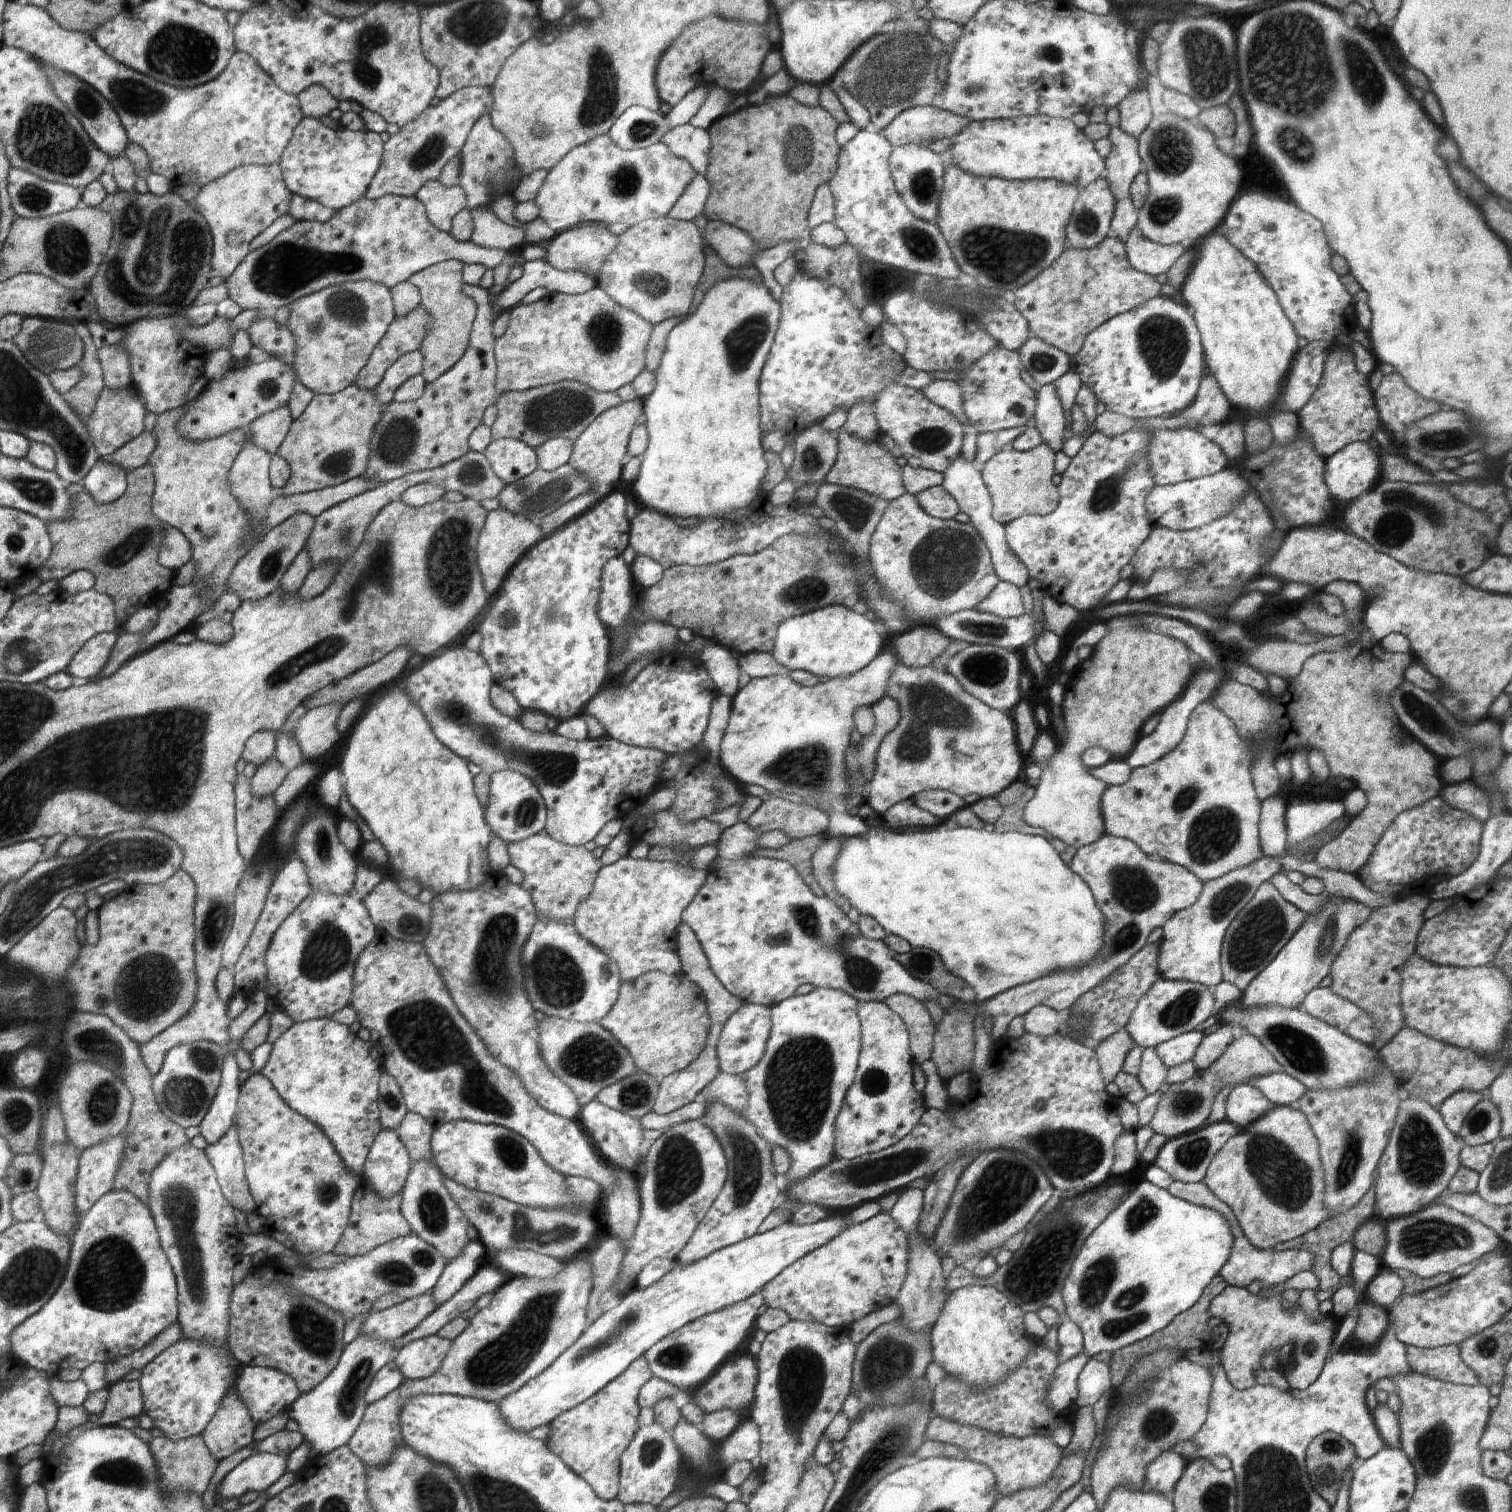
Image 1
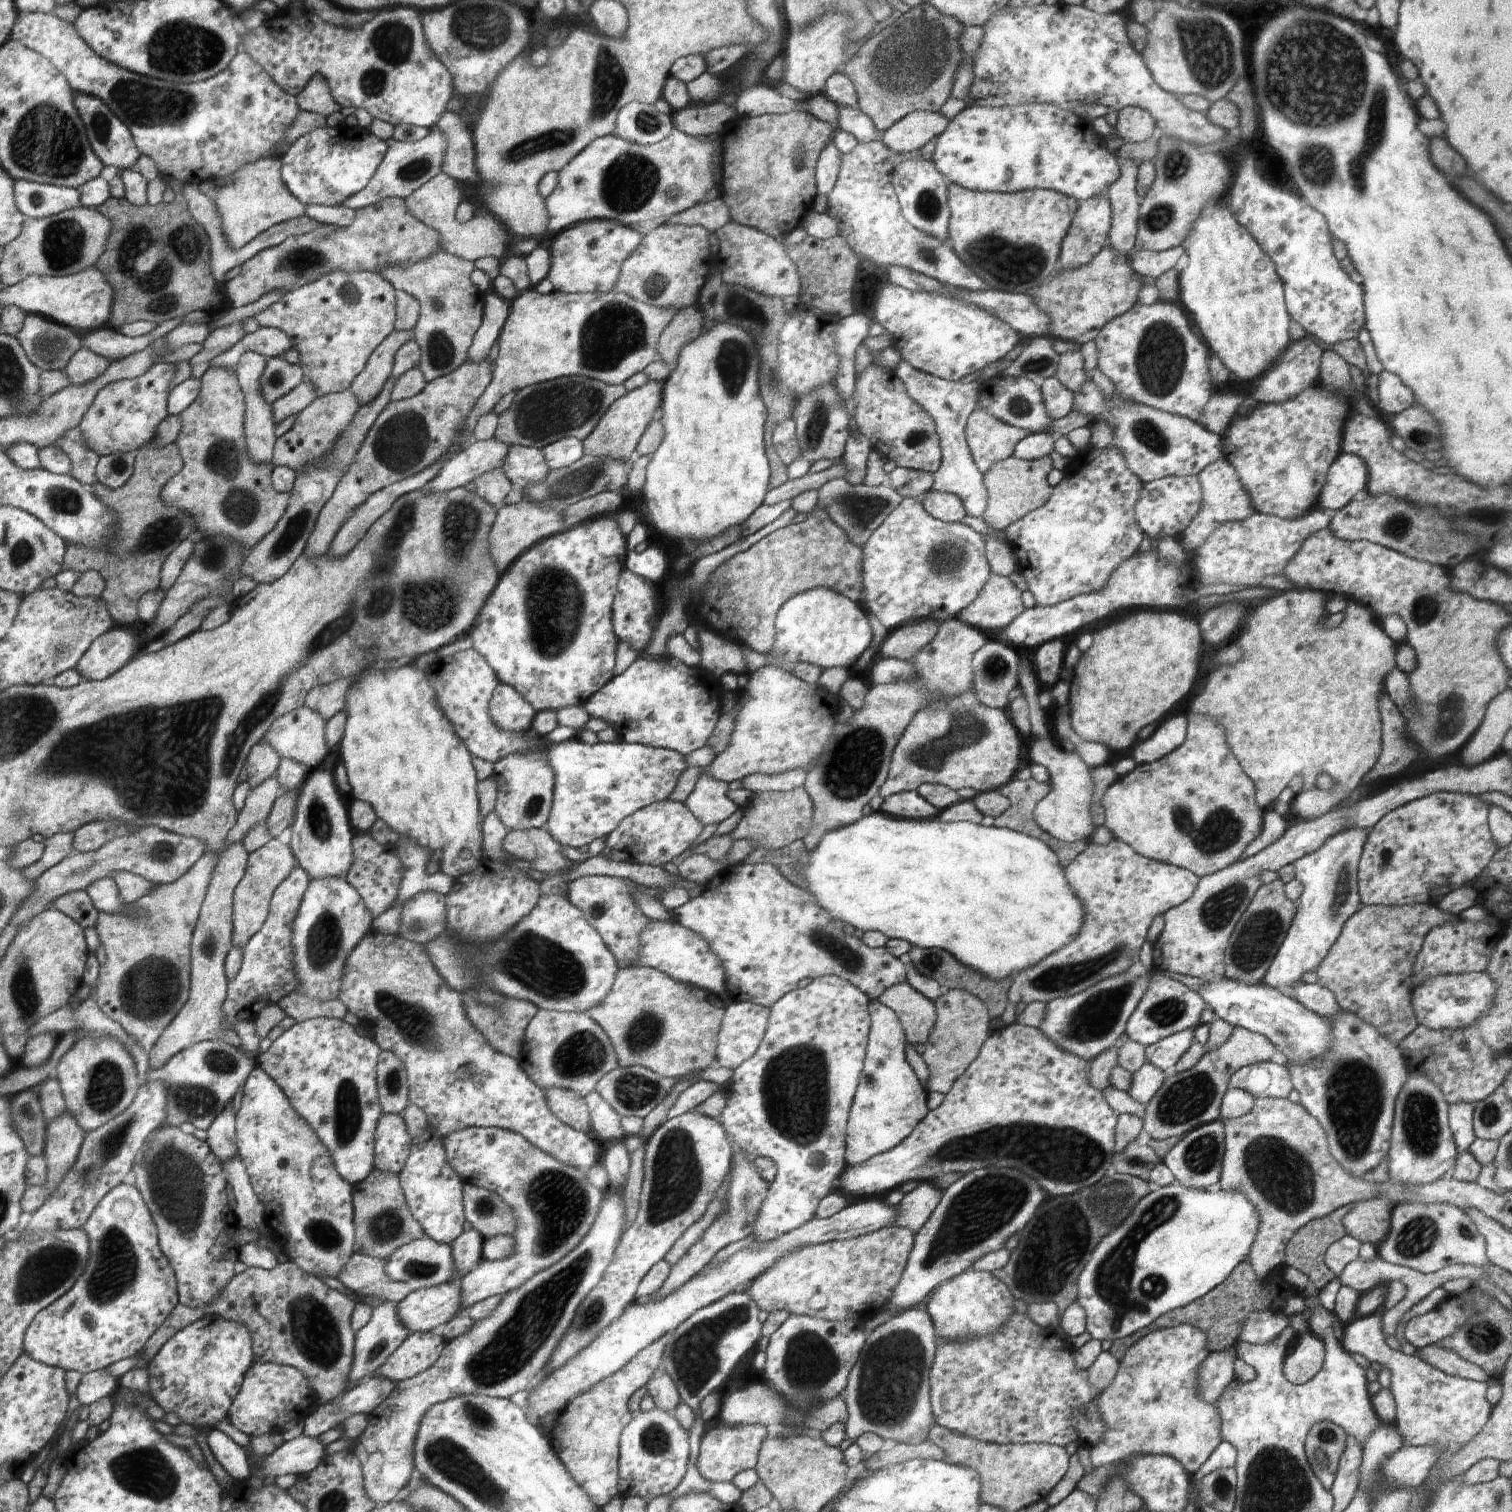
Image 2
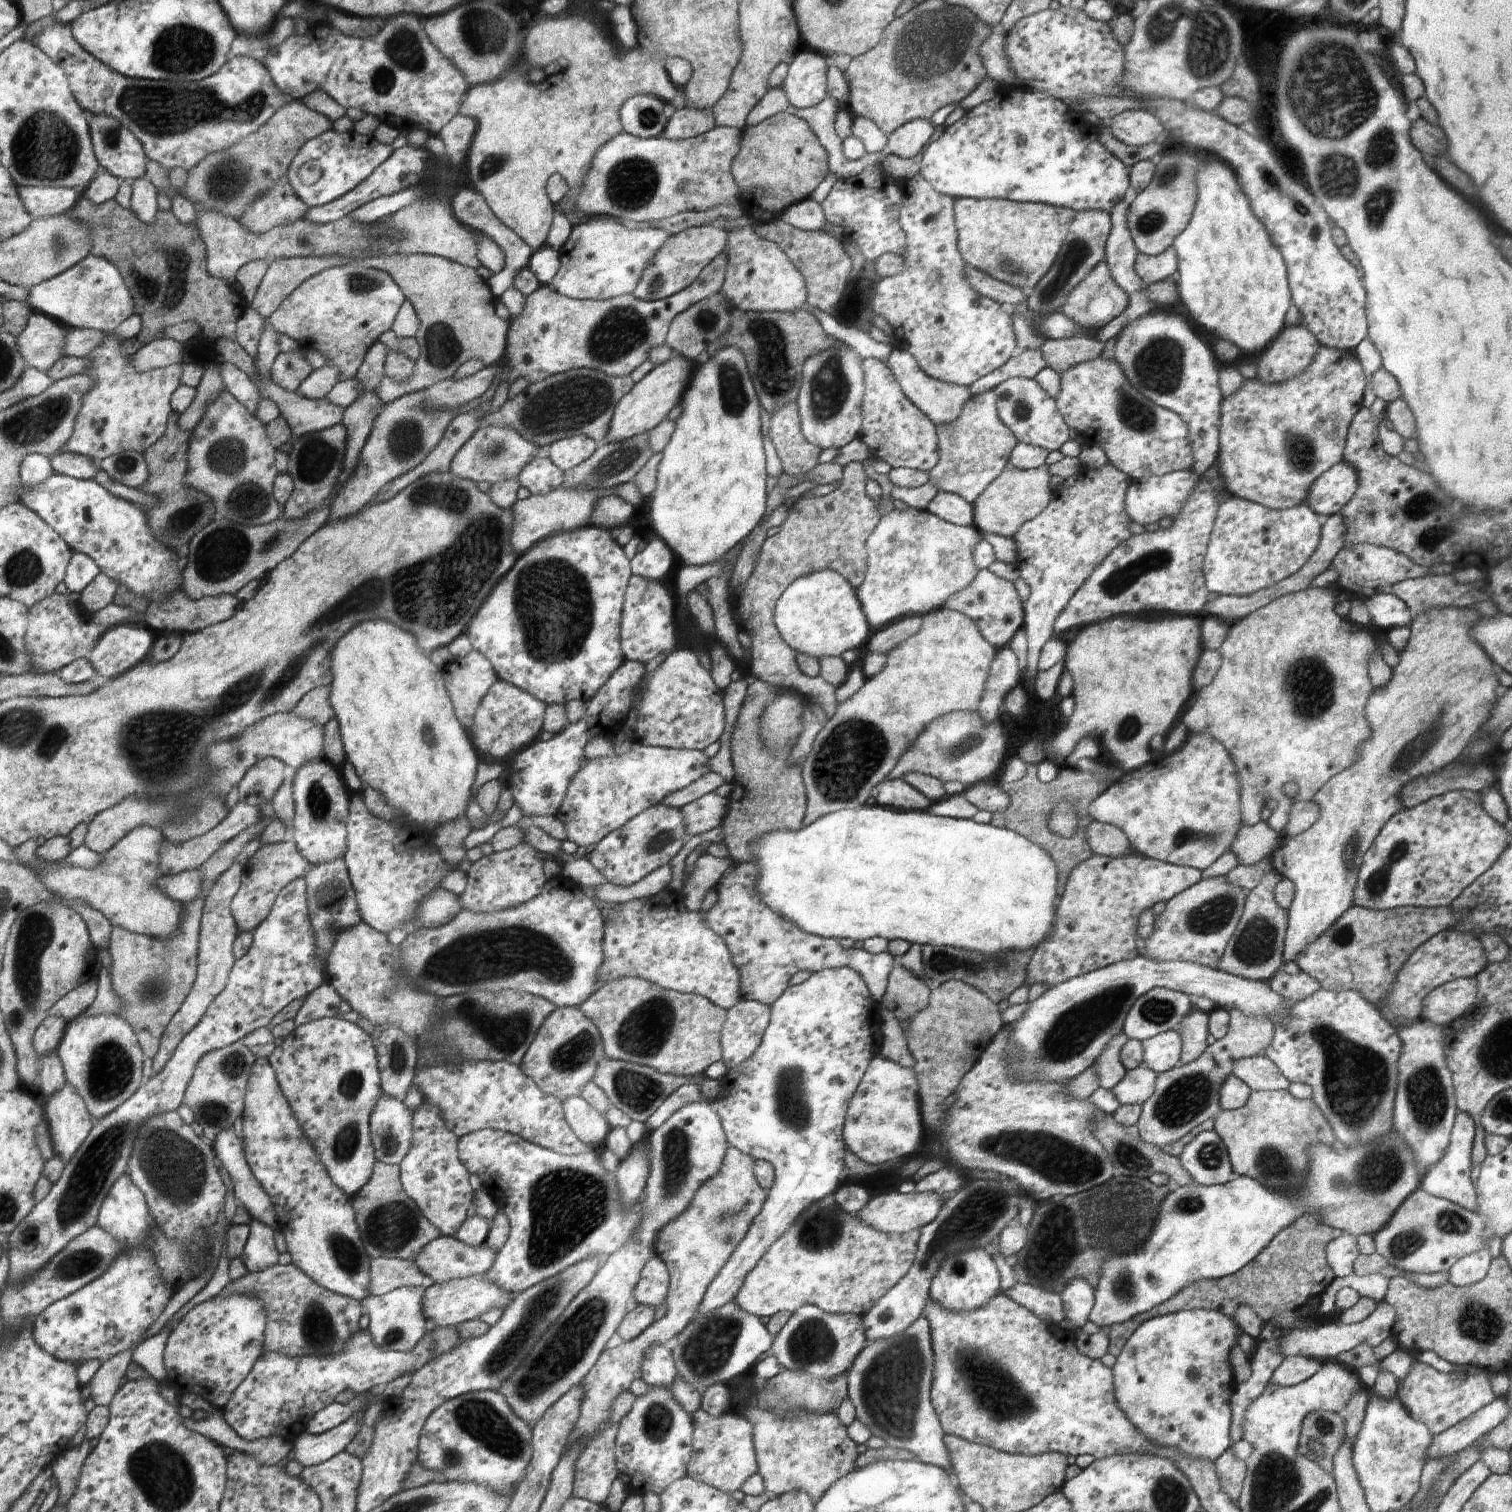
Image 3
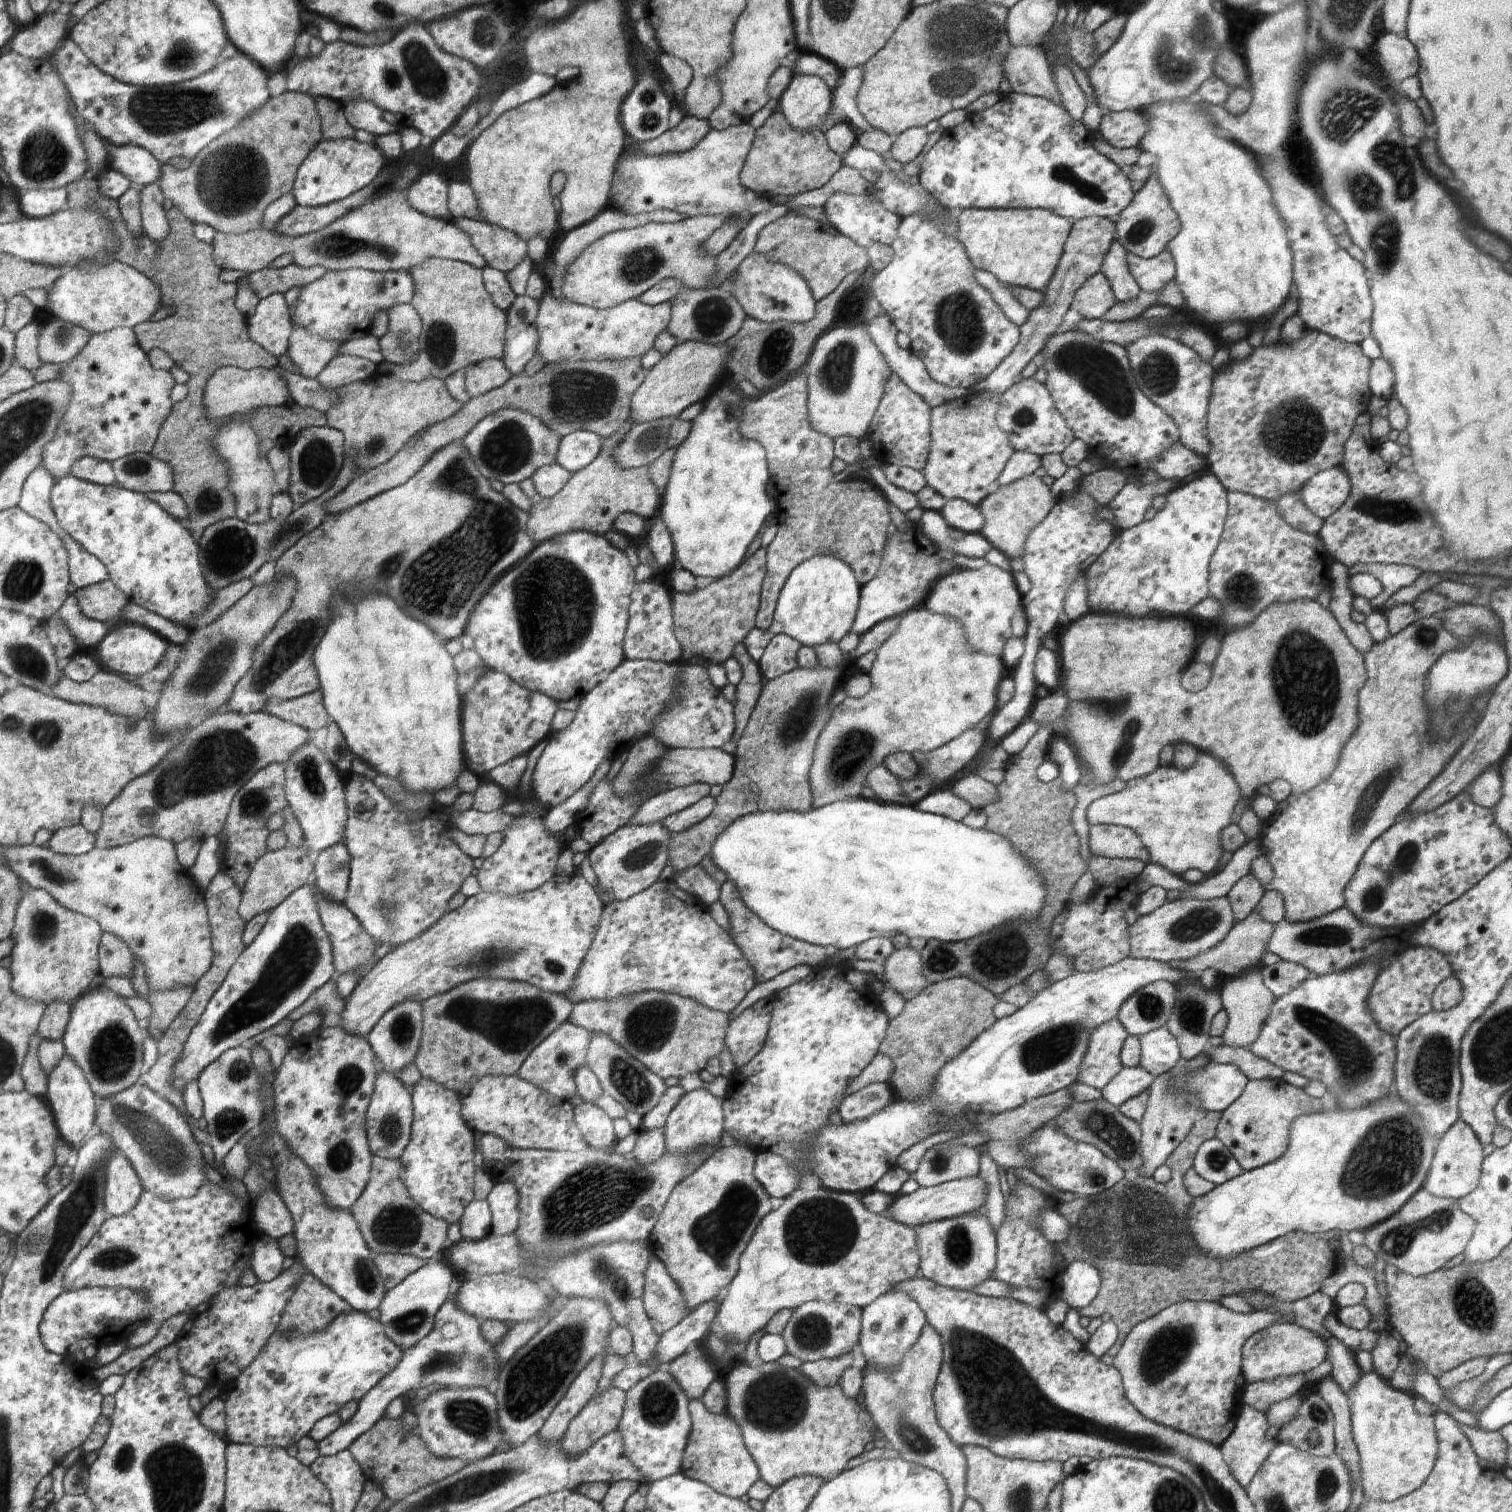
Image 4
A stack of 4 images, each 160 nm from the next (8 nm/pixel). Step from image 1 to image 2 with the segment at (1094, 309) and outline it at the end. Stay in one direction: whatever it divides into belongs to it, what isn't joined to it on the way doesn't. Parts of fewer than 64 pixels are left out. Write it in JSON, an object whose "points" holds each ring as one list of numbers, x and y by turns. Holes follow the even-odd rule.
{"points":[[1108,245,1088,265,1062,269,1047,283,1038,286,1038,290,1030,298,1036,308,1049,316,1049,336,1052,339,1060,338,1082,346,1095,340,1108,322,1120,317,1138,302,1143,283,1126,257,1117,254]]}

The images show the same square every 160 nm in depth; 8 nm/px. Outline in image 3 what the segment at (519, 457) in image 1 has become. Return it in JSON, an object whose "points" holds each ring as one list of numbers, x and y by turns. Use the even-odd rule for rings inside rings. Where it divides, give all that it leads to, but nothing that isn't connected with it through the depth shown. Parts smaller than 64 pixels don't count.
{"points":[[546,453,538,454,517,477,521,486,528,488,531,495,545,495,562,486,564,472]]}

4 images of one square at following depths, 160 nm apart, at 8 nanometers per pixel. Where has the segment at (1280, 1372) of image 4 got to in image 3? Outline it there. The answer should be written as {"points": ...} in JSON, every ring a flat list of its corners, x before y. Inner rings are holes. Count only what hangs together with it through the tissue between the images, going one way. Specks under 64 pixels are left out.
{"points":[[1382,1300,1377,1303,1377,1307,1372,1314,1369,1314,1359,1323,1350,1323,1347,1325,1330,1323,1320,1325,1318,1328,1293,1329,1292,1332,1284,1331,1279,1338,1279,1347,1283,1357,1303,1356,1318,1359,1322,1362,1335,1360,1338,1354,1348,1352,1354,1346,1361,1342,1366,1342,1372,1348,1377,1347,1385,1338,1388,1338,1393,1332,1393,1324,1396,1320,1395,1308]]}

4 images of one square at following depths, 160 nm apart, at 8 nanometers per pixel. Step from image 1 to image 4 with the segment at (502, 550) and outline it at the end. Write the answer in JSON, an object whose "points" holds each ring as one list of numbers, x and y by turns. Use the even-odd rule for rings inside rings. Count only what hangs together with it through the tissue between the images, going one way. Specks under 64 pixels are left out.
{"points":[[629,418,617,434,610,434,604,440,604,448,597,459,585,469,572,473,558,494,551,498,535,499,534,508,528,513,531,515,529,532,537,540,537,544,575,531,605,536,614,528,617,518,622,513,636,514,644,519,651,518,661,508,663,493,652,484,648,465,639,468,620,468,612,460,612,450,634,425,632,418]]}

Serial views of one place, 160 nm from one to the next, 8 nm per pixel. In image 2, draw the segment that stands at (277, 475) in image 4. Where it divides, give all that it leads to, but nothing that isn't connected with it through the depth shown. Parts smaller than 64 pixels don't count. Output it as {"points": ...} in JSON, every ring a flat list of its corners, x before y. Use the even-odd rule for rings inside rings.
{"points":[[210,365,208,370,201,376,201,389,196,400,183,412,181,416,183,427,180,431,179,439,175,442,181,450,181,455,185,460,184,469,174,475,169,484,165,486,165,502,171,507,179,507,187,510,196,520,197,530,195,535,202,539,213,539,215,536,227,536,239,541,239,545,245,547,248,551,253,549,258,542,264,540,266,536,277,526,277,522,284,516,289,506,289,493,282,493,273,486,272,463,258,463,248,452,248,442,245,434,245,394,241,389,240,380,232,367]]}

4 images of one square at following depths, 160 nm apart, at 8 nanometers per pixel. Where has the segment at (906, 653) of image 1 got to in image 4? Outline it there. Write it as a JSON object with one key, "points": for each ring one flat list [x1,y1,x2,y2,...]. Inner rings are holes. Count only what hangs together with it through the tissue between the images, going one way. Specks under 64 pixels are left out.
{"points":[[900,618,887,619,874,626,869,633,860,635,858,646,844,656,843,664,832,668,821,665,815,668,798,667,765,685,750,722,738,735,738,749,733,755,736,772,733,779,724,785,722,793,715,798,712,814,683,832,672,834,668,864,674,869,674,873,699,865,704,856,713,851,714,842,720,837,722,830,726,830,742,816,782,810,808,812,813,808,813,756,822,732,833,718,828,712,828,700,832,698,838,684,838,674,845,664,856,662,864,654,875,652,889,641,890,636,898,629,898,620]]}

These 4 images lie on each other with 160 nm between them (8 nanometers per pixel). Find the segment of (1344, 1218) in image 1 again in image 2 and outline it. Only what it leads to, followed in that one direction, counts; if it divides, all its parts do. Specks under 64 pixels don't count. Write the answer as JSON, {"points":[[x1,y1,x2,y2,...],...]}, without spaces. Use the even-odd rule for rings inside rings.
{"points":[[1344,1205,1328,1216,1307,1222,1302,1228,1299,1228,1294,1233,1294,1236,1287,1242,1285,1248,1285,1266,1291,1266,1293,1269,1299,1270,1302,1274,1306,1275,1315,1286,1315,1289,1319,1291,1335,1277,1335,1274,1325,1263,1325,1252,1331,1244,1334,1244,1334,1242,1340,1240,1347,1234,1343,1220,1351,1208,1352,1205]]}

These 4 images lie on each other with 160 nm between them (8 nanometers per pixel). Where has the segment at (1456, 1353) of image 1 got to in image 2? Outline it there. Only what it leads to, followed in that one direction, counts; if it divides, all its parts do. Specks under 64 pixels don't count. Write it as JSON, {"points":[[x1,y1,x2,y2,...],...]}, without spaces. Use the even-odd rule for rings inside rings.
{"points":[[1437,1344,1425,1346,1420,1350,1420,1358,1430,1366,1444,1372,1444,1374,1453,1377,1462,1377,1463,1379,1472,1379,1479,1383,1486,1383,1488,1376,1482,1367,1467,1361,1465,1358,1458,1356,1454,1351]]}

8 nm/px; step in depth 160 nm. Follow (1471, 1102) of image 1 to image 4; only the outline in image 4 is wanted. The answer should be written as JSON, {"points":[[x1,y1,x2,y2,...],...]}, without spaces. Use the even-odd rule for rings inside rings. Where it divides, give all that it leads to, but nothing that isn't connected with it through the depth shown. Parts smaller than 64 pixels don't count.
{"points":[[1460,1119,1454,1122,1449,1130,1446,1130,1444,1136,1437,1140,1436,1144,1428,1177,1422,1189,1426,1190,1427,1194,1458,1201,1478,1187,1482,1162,1485,1158,1483,1145,1470,1126]]}

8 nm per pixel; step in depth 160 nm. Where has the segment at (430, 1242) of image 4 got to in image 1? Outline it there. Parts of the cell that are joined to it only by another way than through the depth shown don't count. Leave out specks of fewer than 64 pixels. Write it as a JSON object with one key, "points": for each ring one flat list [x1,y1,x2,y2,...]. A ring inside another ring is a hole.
{"points":[[362,1176,361,1187,353,1198,349,1226,345,1230,345,1236,342,1237,341,1242,332,1253,344,1257,364,1256,364,1254,372,1252,374,1248,382,1246,383,1242,394,1241,411,1233,412,1228,410,1228,408,1220,402,1216,401,1194,394,1194,393,1198,380,1198,372,1190,372,1184,367,1183,366,1176]]}

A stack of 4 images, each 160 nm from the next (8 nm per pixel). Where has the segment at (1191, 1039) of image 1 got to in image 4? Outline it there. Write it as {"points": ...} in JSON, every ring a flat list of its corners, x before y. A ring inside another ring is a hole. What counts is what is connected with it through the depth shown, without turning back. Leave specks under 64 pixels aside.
{"points":[[1166,1026,1146,1032,1138,1036,1138,1040,1141,1050,1139,1066,1153,1078,1158,1078,1177,1066,1181,1058,1180,1048]]}

